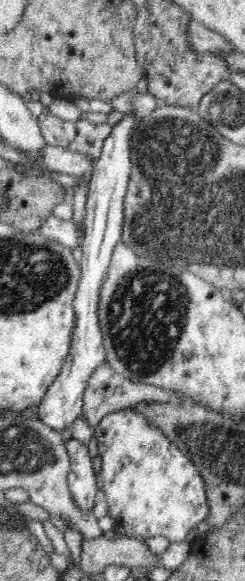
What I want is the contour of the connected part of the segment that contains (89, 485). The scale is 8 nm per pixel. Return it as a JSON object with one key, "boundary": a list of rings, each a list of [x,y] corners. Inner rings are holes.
{"boundary":[[[76,439],[68,441],[66,448],[71,462],[68,475],[70,497],[77,511],[90,512],[95,507],[94,497],[99,489],[93,459],[89,456],[88,446],[80,444]]]}

